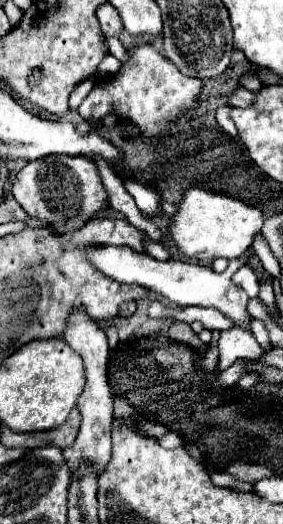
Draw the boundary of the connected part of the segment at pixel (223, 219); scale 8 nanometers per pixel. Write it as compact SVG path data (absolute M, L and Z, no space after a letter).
M202 187L188 189L180 203L180 211L172 217L170 241L178 247L180 253L198 261L212 261L216 257L236 259L246 253L254 243L254 237L262 231L264 211L260 205L246 203L232 195L222 195L206 191Z

